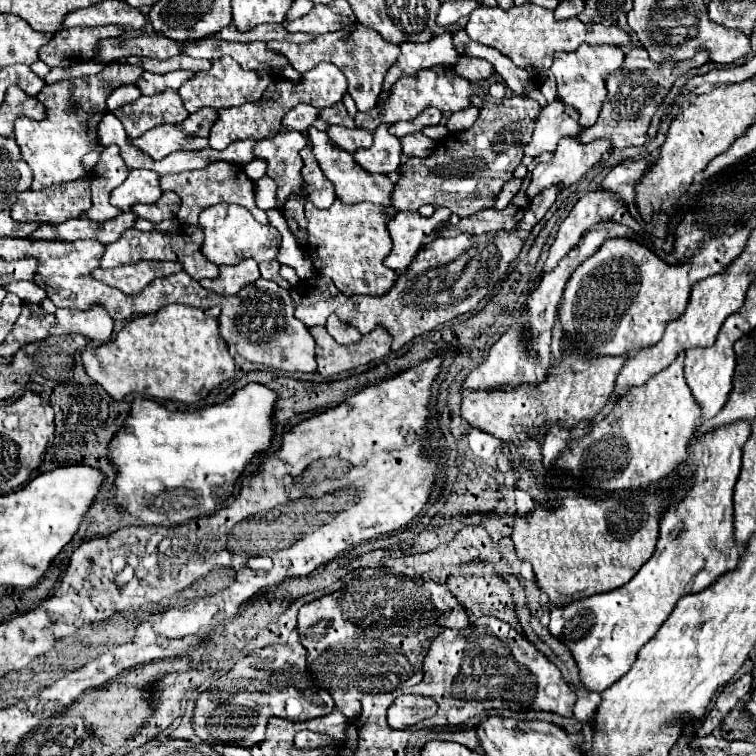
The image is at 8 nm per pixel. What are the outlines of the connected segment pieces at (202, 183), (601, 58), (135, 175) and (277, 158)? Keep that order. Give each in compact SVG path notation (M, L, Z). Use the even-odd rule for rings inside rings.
M215 161L211 165L207 165L205 169L197 169L197 171L187 171L187 173L173 173L173 175L163 175L161 177L161 189L163 191L173 191L181 197L181 209L179 209L179 223L187 223L187 225L197 225L199 213L215 203L237 203L237 205L245 205L253 217L259 223L267 223L267 215L263 209L259 209L255 205L255 187L253 181L245 175L245 171L237 165L225 163L225 161ZM191 207L195 209L195 215L191 215ZM183 209L189 209L185 215L181 215Z
M581 45L575 53L559 53L553 59L551 71L557 77L557 99L565 105L571 105L579 113L579 125L581 129L591 127L599 111L607 99L607 87L605 87L605 77L619 71L623 67L625 53L619 47L589 47Z
M131 169L127 179L113 189L111 203L123 211L129 211L137 203L155 203L161 197L159 175L149 169Z
M281 127L275 137L269 137L267 141L257 141L255 145L255 157L267 159L267 175L277 181L277 197L279 205L283 207L285 199L291 193L301 191L301 155L299 151L307 147L307 137L295 129Z

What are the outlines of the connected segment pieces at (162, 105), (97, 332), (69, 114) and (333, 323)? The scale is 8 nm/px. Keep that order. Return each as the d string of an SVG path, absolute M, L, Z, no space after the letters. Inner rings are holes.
M175 89L157 93L155 97L139 97L113 111L113 115L123 123L129 137L141 137L147 129L163 123L181 123L187 119L187 109Z
M91 305L89 309L57 309L57 323L53 325L53 335L63 333L81 333L95 341L109 341L113 333L113 319L109 317L103 305Z
M107 63L105 69L97 75L89 75L85 79L67 79L53 85L45 85L39 93L39 101L47 105L47 119L35 121L27 117L19 117L15 121L14 135L23 161L33 171L33 191L49 187L53 183L67 183L87 175L83 167L83 155L95 151L99 145L97 123L107 113L105 99L109 93L125 83L135 83L143 73L141 67L129 63Z
M331 314L328 318L326 329L334 340L341 345L354 344L362 338L361 333L357 329L342 323L335 314Z

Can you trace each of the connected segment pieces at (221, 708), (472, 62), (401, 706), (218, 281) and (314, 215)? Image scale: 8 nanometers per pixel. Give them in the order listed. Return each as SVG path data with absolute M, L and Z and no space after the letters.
M287 645L287 669L247 669L245 657L237 661L231 671L223 677L219 677L213 685L209 685L201 695L197 697L195 705L195 717L193 717L193 729L197 737L205 743L225 743L225 745L241 745L241 747L253 747L255 743L261 743L265 739L265 729L269 723L269 717L283 717L289 721L309 721L321 715L329 715L335 707L329 691L319 689L309 675L307 669L307 649L303 645Z
M459 57L459 61L453 68L457 75L470 82L479 82L495 75L495 69L489 65L489 62L480 58Z
M399 695L387 713L387 723L393 729L403 729L431 717L437 711L433 697L425 695Z
M239 261L237 265L223 265L219 267L219 277L215 279L203 279L199 281L205 289L215 291L219 295L235 295L243 285L249 285L253 281L257 281L259 275L259 267L255 261Z
M335 199L329 209L317 209L311 203L305 205L305 217L309 221L308 257L317 272L329 275L343 295L373 295L381 297L391 291L397 283L399 273L383 265L385 257L391 253L393 241L387 231L387 209L383 205L373 205L369 201L345 205Z

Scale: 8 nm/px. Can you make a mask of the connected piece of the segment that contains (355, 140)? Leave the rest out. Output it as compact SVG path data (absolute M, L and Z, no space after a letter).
M331 125L327 133L335 141L335 145L341 145L351 153L359 147L371 147L371 141L373 141L373 133L369 133L367 129L359 129L359 127L347 129L347 127Z

